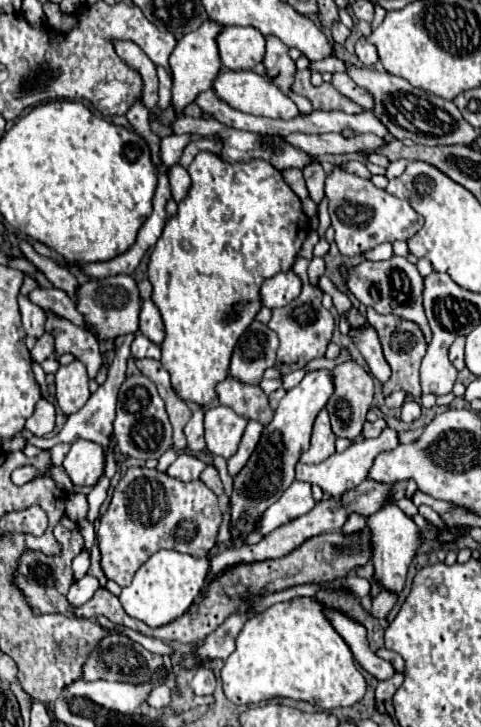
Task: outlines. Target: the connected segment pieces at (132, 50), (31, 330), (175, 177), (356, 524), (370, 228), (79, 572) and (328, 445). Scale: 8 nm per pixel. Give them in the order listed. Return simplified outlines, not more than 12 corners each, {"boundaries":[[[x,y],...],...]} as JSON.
{"boundaries":[[[115,40],[117,56],[139,72],[141,100],[157,104],[155,64],[129,40]],[[19,296],[19,310],[27,336],[45,332],[47,314],[27,296]],[[177,164],[169,170],[173,200],[185,200],[189,172]],[[351,514],[343,526],[345,534],[359,532],[365,528],[365,518]],[[333,166],[325,180],[343,256],[423,226],[407,200]],[[83,548],[73,558],[75,580],[83,578],[89,570],[91,552]],[[323,408],[315,420],[305,464],[319,464],[335,452],[329,414]]]}

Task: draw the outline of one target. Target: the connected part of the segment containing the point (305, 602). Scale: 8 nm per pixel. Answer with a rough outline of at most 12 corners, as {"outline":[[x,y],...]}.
{"outline":[[315,596],[249,618],[225,660],[237,706],[365,696]]}

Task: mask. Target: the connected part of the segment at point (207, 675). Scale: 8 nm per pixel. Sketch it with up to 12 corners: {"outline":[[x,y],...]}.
{"outline":[[205,666],[197,670],[191,680],[193,692],[213,694],[215,680],[213,670]]}

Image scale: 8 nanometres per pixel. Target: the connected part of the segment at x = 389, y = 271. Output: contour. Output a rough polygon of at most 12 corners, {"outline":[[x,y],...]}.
{"outline":[[407,258],[339,266],[349,292],[379,314],[431,330],[423,276]]}

